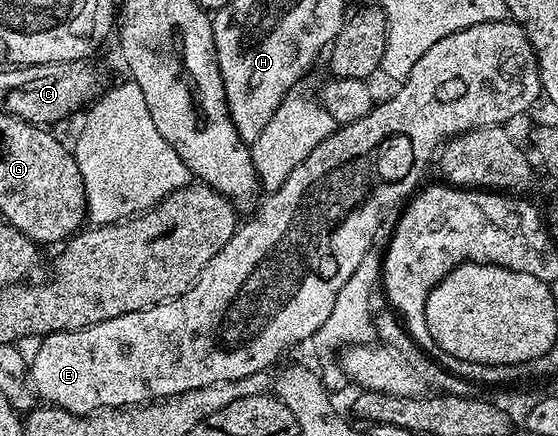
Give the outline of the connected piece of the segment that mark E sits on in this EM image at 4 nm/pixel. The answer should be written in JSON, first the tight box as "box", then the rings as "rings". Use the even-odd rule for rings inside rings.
{"box":[30,19,542,413],"rings":[[[510,19],[495,21],[494,23],[478,23],[474,27],[466,27],[462,31],[458,31],[454,35],[446,35],[446,39],[438,39],[438,43],[434,43],[434,47],[430,47],[430,51],[426,51],[426,55],[422,55],[422,59],[418,59],[418,63],[414,63],[410,75],[405,81],[399,82],[397,89],[400,90],[389,101],[384,101],[381,105],[379,102],[364,118],[337,127],[325,141],[318,143],[318,147],[314,147],[314,151],[310,151],[310,155],[306,155],[306,159],[302,159],[302,163],[298,163],[298,167],[294,167],[294,171],[290,171],[286,183],[282,183],[282,187],[278,187],[278,191],[268,193],[265,196],[264,205],[258,206],[256,214],[245,225],[243,222],[237,228],[236,234],[230,239],[230,243],[226,243],[226,247],[222,247],[222,251],[218,251],[218,255],[214,255],[214,259],[210,259],[210,263],[206,263],[200,278],[182,295],[178,295],[172,301],[158,303],[149,309],[130,311],[126,315],[106,319],[102,323],[94,323],[81,329],[64,329],[61,333],[47,334],[37,344],[41,345],[37,347],[36,354],[30,357],[30,385],[35,390],[37,398],[49,406],[65,409],[71,413],[95,413],[98,409],[127,409],[133,405],[146,405],[153,401],[163,401],[165,397],[194,391],[198,387],[206,387],[210,383],[242,379],[242,375],[254,375],[254,371],[271,370],[273,368],[271,365],[287,349],[292,349],[295,345],[302,344],[303,341],[311,342],[315,338],[318,327],[322,327],[322,323],[326,323],[330,310],[334,307],[334,299],[338,299],[338,291],[342,291],[344,278],[348,277],[348,273],[350,273],[350,265],[348,265],[350,215],[358,215],[358,199],[366,199],[366,201],[360,203],[360,215],[362,217],[360,217],[360,225],[356,221],[354,231],[373,231],[376,228],[376,223],[380,220],[381,213],[384,213],[384,210],[388,211],[388,207],[392,205],[393,201],[396,201],[396,198],[408,199],[417,192],[424,168],[431,161],[433,164],[438,150],[445,142],[453,137],[459,137],[461,133],[469,133],[471,129],[481,129],[487,125],[507,126],[510,119],[528,110],[536,99],[540,99],[542,95],[540,72],[537,69],[537,59],[533,55],[533,49],[530,47],[529,40],[526,39],[525,32],[522,31],[520,25]],[[334,149],[354,149],[354,167],[350,167],[350,171],[348,171],[352,175],[350,183],[346,183],[346,179],[342,179],[342,177],[346,177],[346,163],[342,163],[342,157]],[[310,171],[314,175],[326,175],[326,171],[328,171],[332,177],[334,175],[336,175],[336,179],[340,177],[340,183],[344,183],[346,187],[336,187],[340,183],[316,183],[316,193],[310,193],[312,189],[310,187],[306,189],[306,183],[304,183],[306,175],[310,175]],[[330,193],[332,193],[332,199],[336,197],[336,205],[326,203],[326,201],[330,201]],[[302,207],[310,207],[308,211],[314,211],[316,207],[334,207],[336,209],[334,219],[332,219],[334,233],[330,235],[330,231],[326,231],[326,243],[320,245],[314,239],[310,241],[310,239],[304,239],[304,237],[298,235],[300,223],[302,223]]]}

